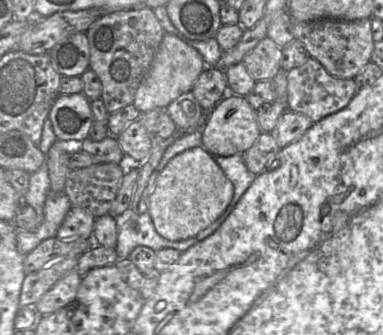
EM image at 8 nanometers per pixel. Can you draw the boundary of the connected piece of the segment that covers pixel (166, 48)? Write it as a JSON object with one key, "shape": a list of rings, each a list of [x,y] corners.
{"shape":[[[170,33],[164,35],[149,71],[135,95],[133,105],[141,114],[154,109],[164,110],[179,96],[191,92],[206,65],[199,51],[188,43],[190,41],[184,41]]]}

